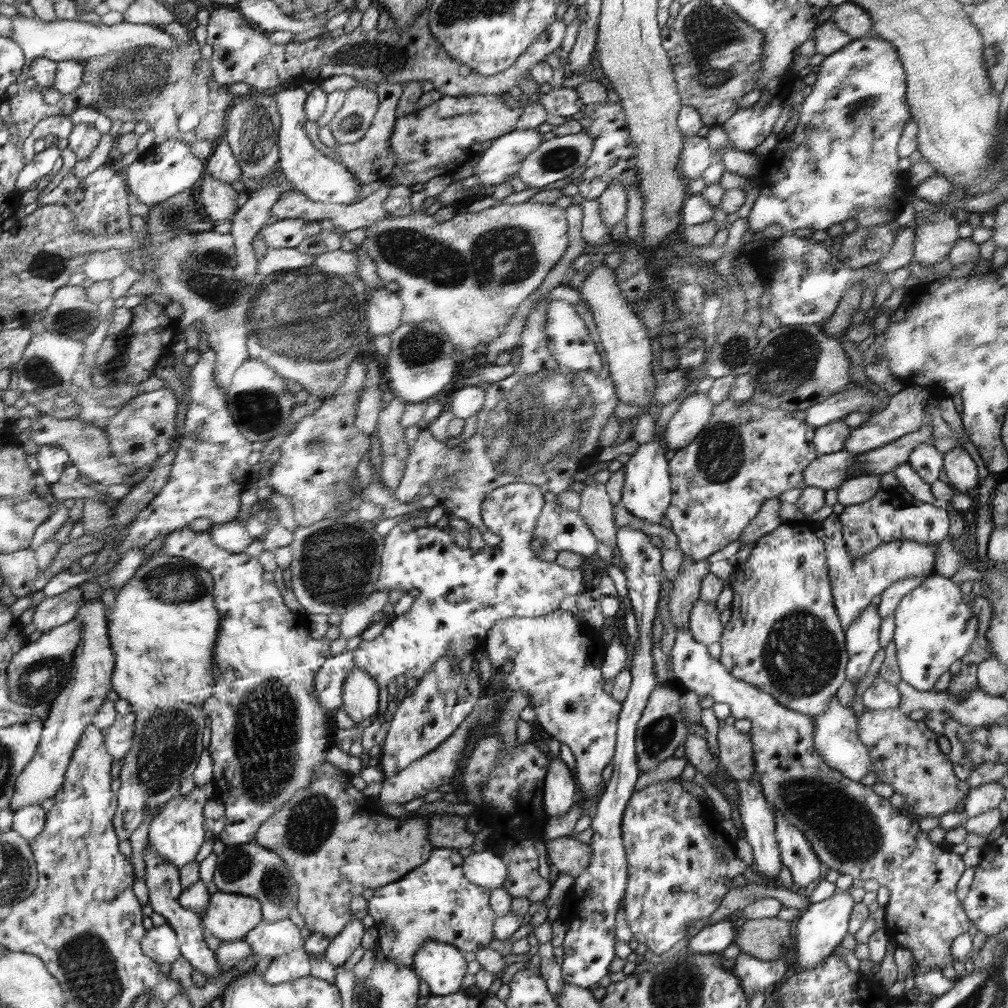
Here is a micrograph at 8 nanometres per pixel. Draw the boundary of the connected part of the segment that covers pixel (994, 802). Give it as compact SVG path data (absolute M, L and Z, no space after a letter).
M984 783L971 788L967 793L964 812L970 817L998 808L998 804L1005 799L1004 787L1000 783Z

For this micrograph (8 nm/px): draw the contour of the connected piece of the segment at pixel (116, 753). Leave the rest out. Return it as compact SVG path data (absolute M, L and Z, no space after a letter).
M134 709L125 715L118 714L112 726L104 730L105 744L116 760L122 761L132 748L136 735L135 718Z

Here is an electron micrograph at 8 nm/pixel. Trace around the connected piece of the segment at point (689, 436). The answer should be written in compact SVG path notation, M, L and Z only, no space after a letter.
M693 393L670 418L664 438L670 449L681 449L692 443L710 421L713 405L707 394Z

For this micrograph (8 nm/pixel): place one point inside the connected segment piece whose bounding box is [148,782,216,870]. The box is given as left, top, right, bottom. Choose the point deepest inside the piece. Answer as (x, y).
(176, 833)

